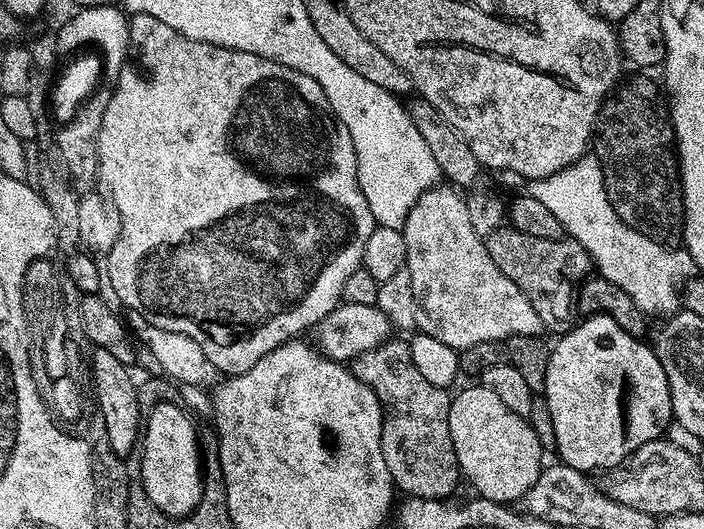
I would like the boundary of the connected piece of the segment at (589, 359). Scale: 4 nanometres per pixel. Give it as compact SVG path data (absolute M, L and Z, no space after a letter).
M603 314L581 319L557 340L560 341L553 343L548 353L542 399L548 407L548 420L563 463L585 474L592 474L595 468L611 470L625 463L646 442L661 439L667 433L668 425L674 420L672 395L666 370L658 362L651 343L643 344L641 337L630 335L614 318Z

